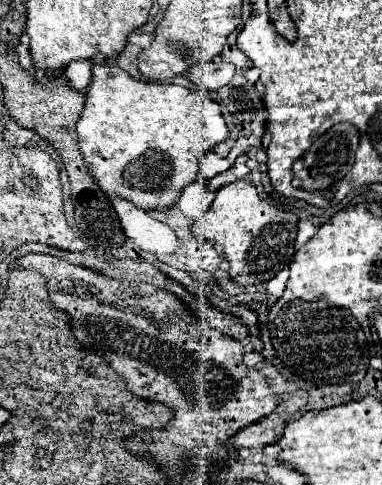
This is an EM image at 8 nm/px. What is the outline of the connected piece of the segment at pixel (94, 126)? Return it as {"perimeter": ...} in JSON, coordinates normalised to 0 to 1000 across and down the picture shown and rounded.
{"perimeter":[[[243,134],[243,163],[223,200],[223,225],[202,249],[207,311],[228,336],[233,361],[285,406],[312,406],[380,435],[448,427],[479,386],[521,361],[531,315],[599,282],[594,254],[573,216],[526,188],[495,188],[453,171],[359,167],[301,134]]]}

